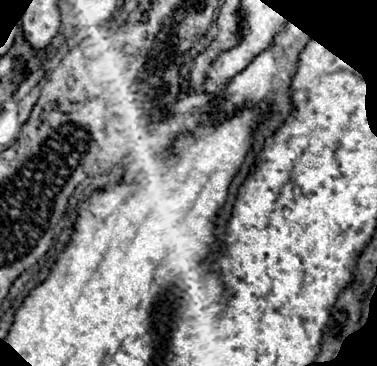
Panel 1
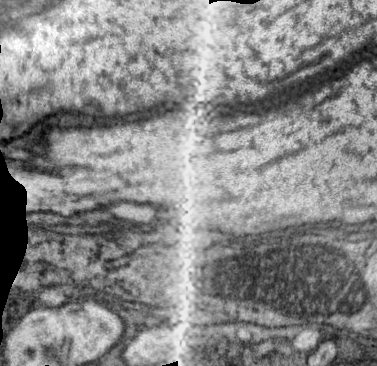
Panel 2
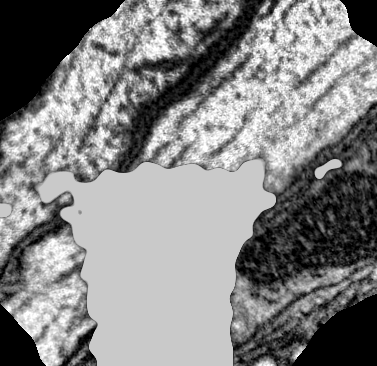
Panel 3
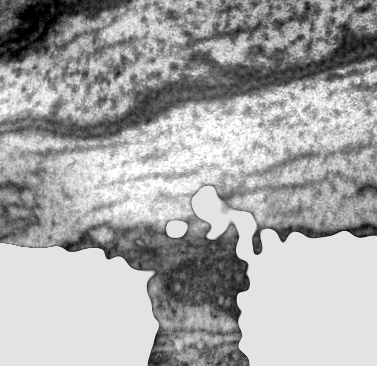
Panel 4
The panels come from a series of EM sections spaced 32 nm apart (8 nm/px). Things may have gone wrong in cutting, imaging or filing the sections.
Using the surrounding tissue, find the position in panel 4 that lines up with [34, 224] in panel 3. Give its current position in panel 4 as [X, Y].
[29, 116]

